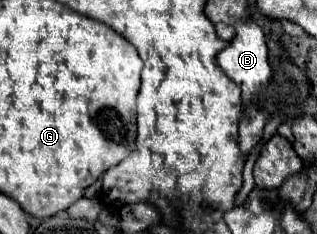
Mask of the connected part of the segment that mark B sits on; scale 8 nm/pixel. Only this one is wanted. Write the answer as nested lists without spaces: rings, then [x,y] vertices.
[[[244,21],[244,23],[236,25],[236,37],[230,41],[230,47],[226,47],[218,55],[218,65],[226,71],[226,75],[230,75],[230,79],[234,79],[236,85],[240,85],[242,101],[252,103],[256,99],[256,91],[262,85],[266,85],[272,77],[272,69],[268,65],[268,49],[266,49],[264,33],[256,25],[256,21]]]

